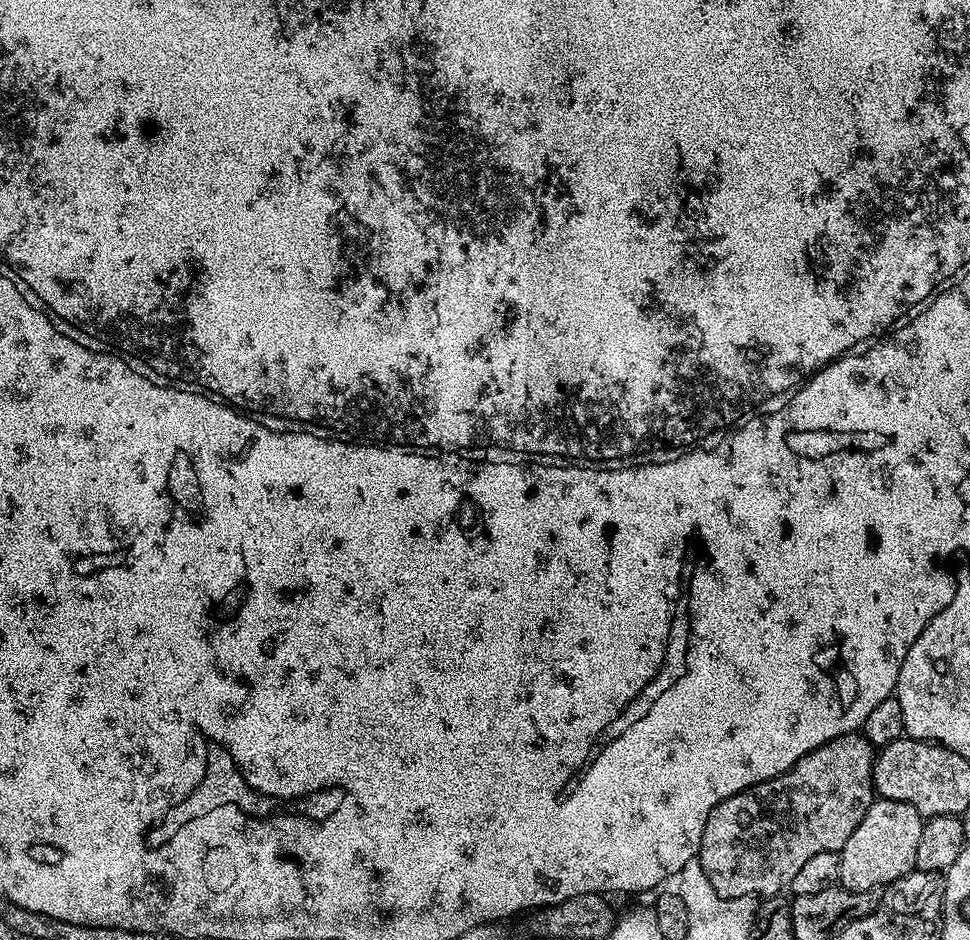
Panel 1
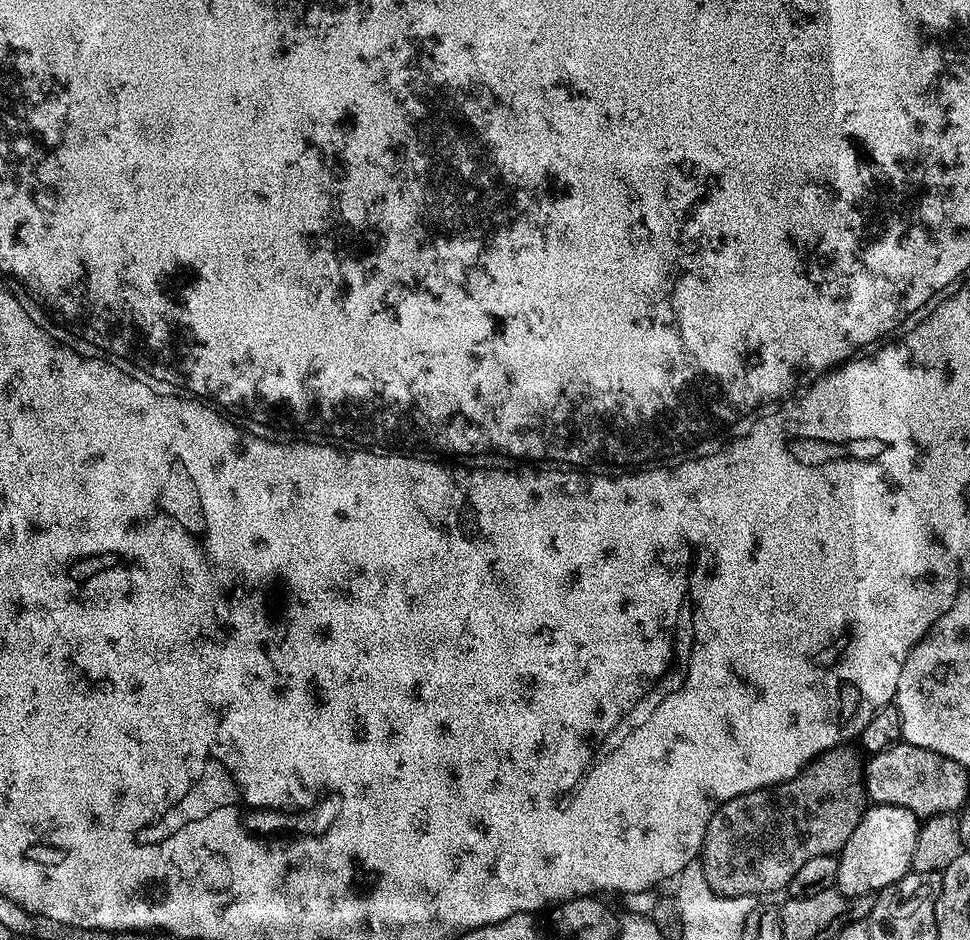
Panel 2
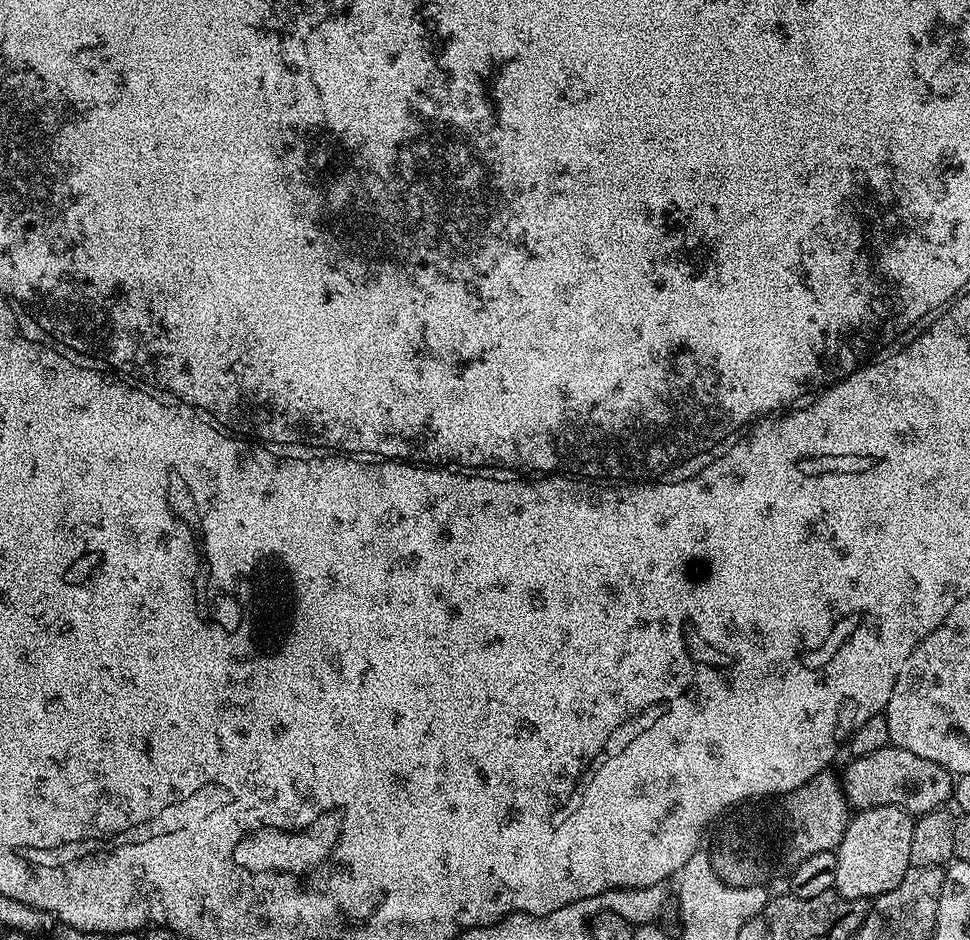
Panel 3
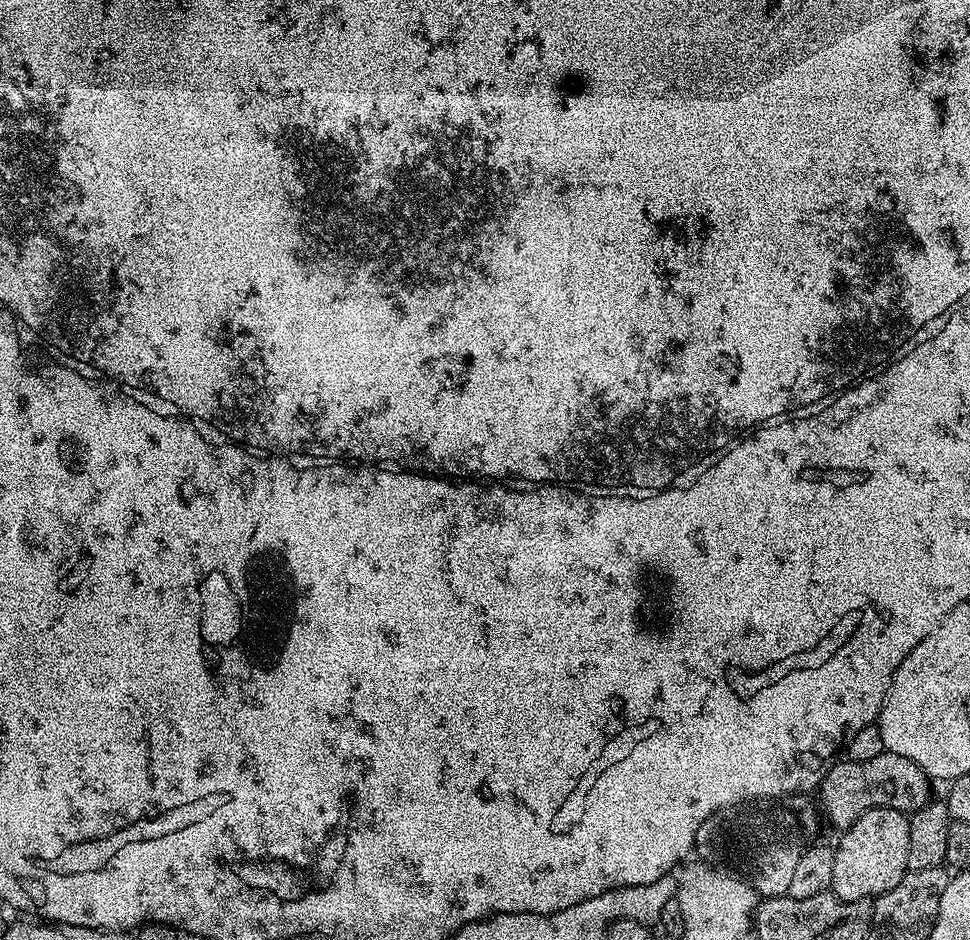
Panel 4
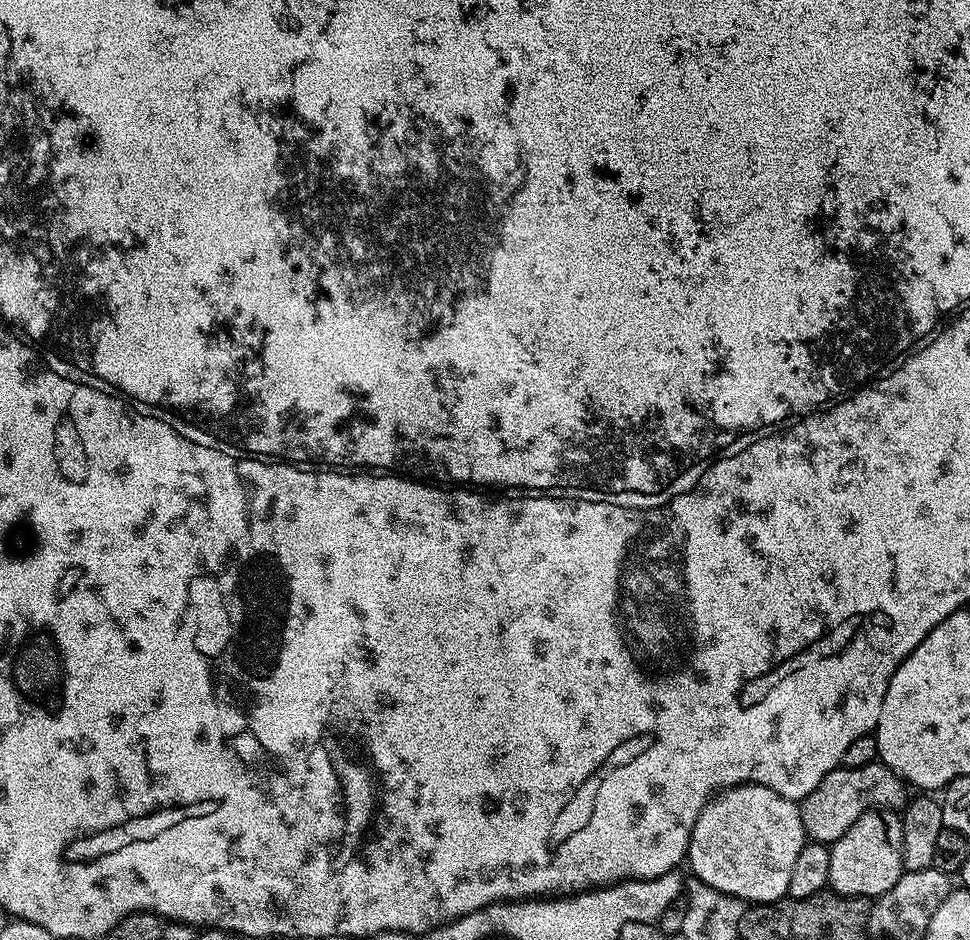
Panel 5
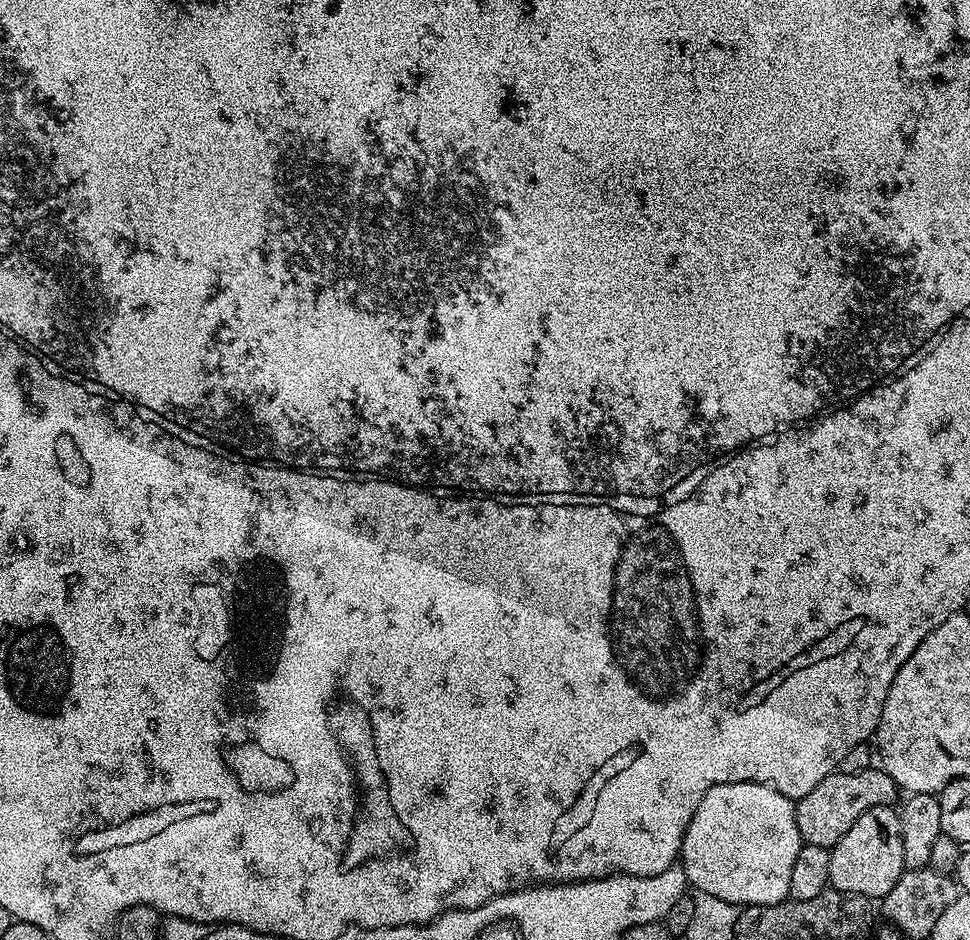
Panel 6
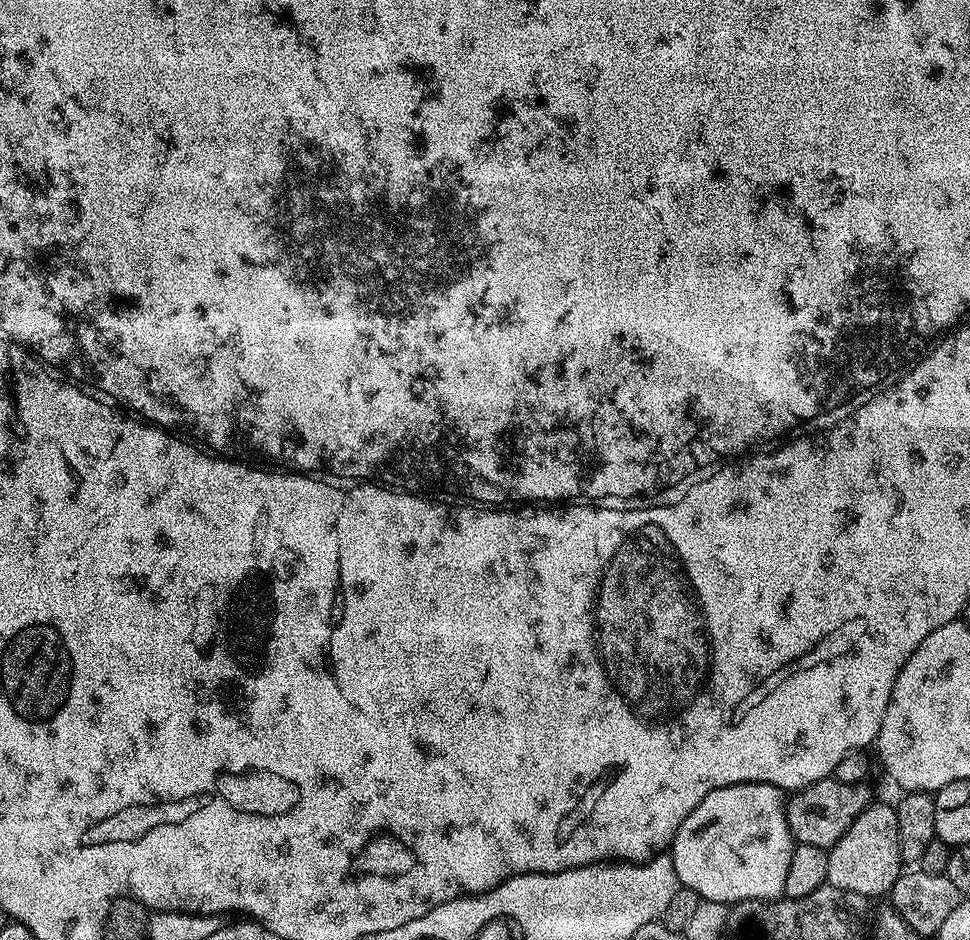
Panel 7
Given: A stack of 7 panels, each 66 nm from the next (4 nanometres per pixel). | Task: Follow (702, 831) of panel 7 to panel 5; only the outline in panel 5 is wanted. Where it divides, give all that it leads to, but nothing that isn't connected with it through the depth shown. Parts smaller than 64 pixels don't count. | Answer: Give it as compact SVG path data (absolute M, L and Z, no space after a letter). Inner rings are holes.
M741 784L721 791L708 801L698 822L694 822L686 864L692 867L690 872L693 877L716 891L736 896L749 905L772 904L788 896L790 870L794 870L794 861L798 859L798 854L802 854L805 843L804 823L797 801L787 800L780 792L761 784Z

